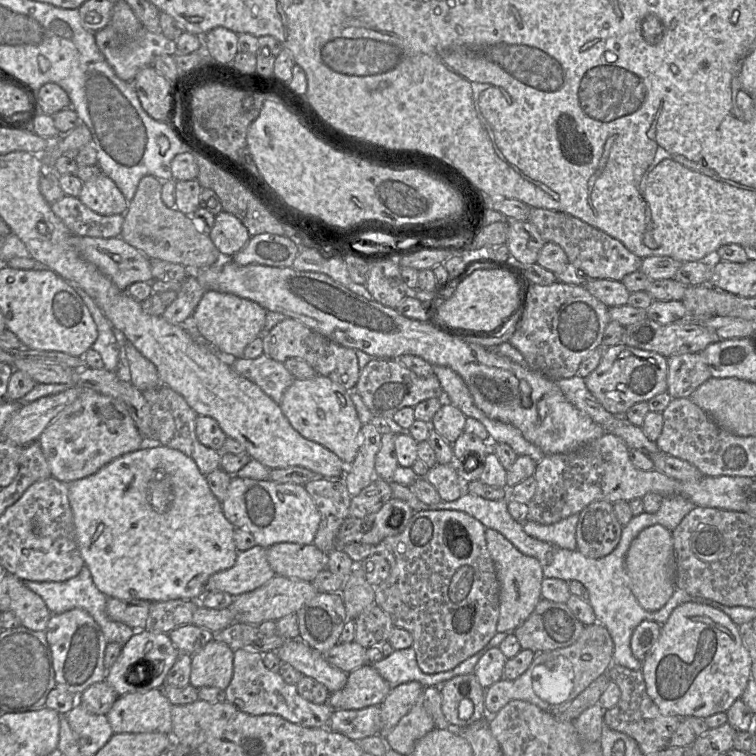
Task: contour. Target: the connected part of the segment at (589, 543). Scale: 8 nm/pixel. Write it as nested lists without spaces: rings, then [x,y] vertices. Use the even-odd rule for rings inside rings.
[[[594,501],[579,513],[576,526],[577,550],[588,558],[605,557],[617,547],[622,529],[613,503]]]

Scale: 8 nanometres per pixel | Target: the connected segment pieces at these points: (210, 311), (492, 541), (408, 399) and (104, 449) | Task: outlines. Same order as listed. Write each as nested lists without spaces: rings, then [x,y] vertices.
[[[206,290],[192,313],[193,322],[199,332],[215,350],[226,357],[243,357],[246,346],[262,335],[267,310],[256,302],[234,294]]]
[[[486,528],[485,539],[500,585],[500,606],[496,631],[499,633],[515,631],[526,621],[539,600],[542,599],[541,586],[544,579],[542,568],[537,559],[522,554],[498,531]]]
[[[373,358],[361,371],[356,390],[374,417],[393,418],[404,407],[415,407],[430,398],[444,398],[435,374],[419,377],[395,359]]]
[[[82,389],[78,398],[43,430],[38,443],[50,467],[51,476],[70,483],[96,473],[123,454],[142,448],[146,440],[122,402],[92,389]]]

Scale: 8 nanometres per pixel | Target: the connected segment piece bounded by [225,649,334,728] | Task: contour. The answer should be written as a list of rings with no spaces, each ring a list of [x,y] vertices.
[[[247,649],[234,651],[233,676],[225,689],[226,701],[250,715],[275,714],[303,727],[327,728],[334,709],[327,703],[315,704],[304,699],[296,685],[284,681],[279,672],[268,670],[262,654]]]

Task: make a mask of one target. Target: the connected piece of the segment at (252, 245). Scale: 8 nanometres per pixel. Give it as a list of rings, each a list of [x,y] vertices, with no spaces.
[[[270,233],[250,237],[247,244],[231,260],[241,266],[261,264],[273,267],[292,267],[299,247],[289,238]]]

